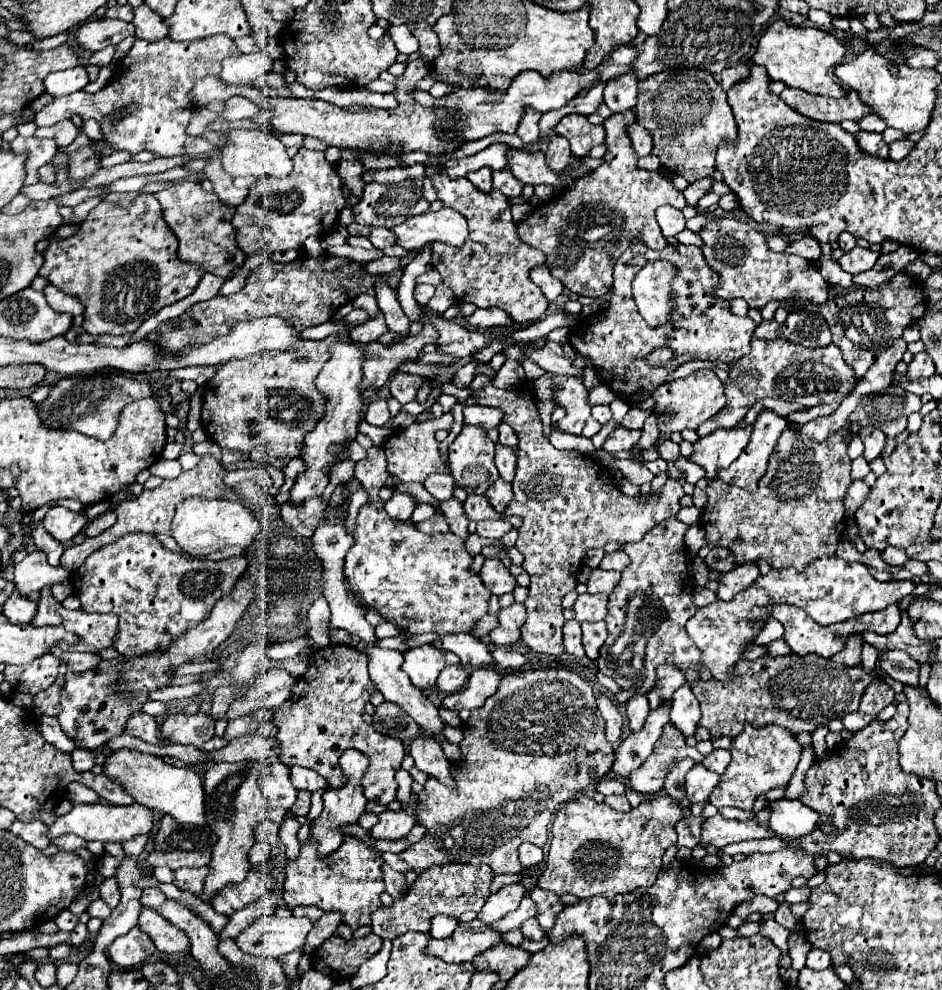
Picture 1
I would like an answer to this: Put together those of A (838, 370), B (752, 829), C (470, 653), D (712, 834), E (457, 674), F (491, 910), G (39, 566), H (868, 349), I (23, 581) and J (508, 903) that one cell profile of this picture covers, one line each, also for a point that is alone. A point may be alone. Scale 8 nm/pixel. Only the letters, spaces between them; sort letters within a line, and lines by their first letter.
A
B D
C
E
F J
G I
H

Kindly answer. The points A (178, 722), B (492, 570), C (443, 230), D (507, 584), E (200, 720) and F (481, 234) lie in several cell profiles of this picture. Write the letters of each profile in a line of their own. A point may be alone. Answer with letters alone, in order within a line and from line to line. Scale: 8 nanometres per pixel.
A E
B D
C
F

